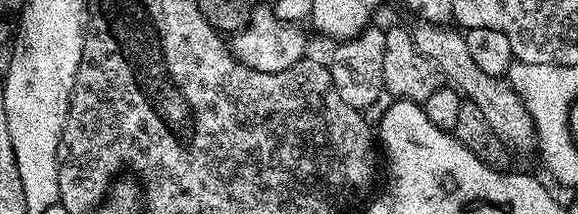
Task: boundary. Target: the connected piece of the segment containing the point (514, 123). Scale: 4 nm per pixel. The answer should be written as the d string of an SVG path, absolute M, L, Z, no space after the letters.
M418 20L416 24L417 26L412 26L411 29L415 47L419 47L419 51L427 55L427 59L431 59L433 64L441 70L442 78L456 89L464 100L475 103L475 107L483 111L483 119L491 123L491 129L495 131L495 135L499 135L499 139L505 141L510 150L532 150L537 144L535 123L525 104L519 99L519 95L509 86L508 80L505 77L487 75L487 71L479 68L475 64L475 58L471 56L471 51L467 48L464 36L456 28L448 24L432 25L431 22L422 20Z

